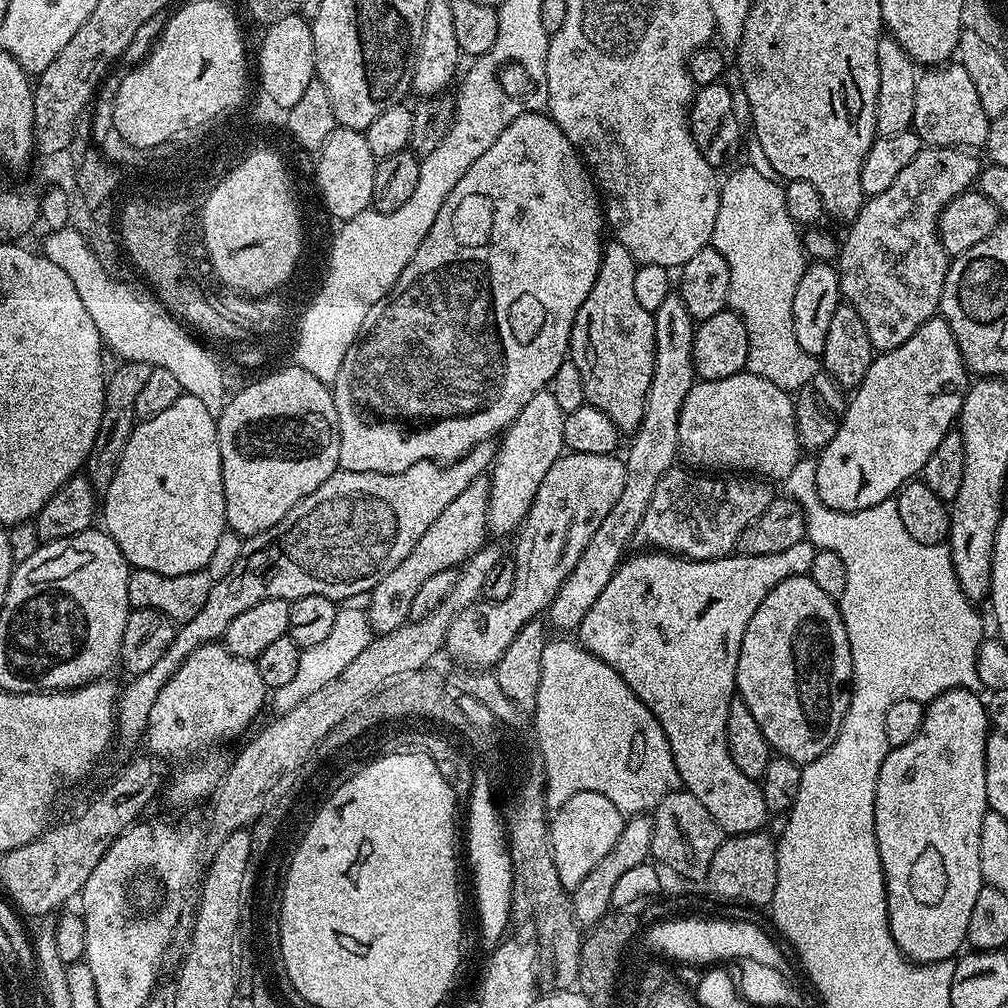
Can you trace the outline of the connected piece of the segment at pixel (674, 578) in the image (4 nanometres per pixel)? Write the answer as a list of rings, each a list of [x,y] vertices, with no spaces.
[[[801,542],[790,546],[790,550],[782,550],[778,554],[762,554],[761,556],[729,554],[720,556],[716,560],[689,560],[682,556],[674,556],[671,552],[640,550],[637,556],[629,555],[616,569],[616,573],[613,574],[606,586],[606,590],[602,590],[602,594],[598,594],[598,602],[594,602],[594,606],[590,606],[586,618],[582,618],[578,629],[579,643],[584,645],[585,650],[593,652],[599,660],[610,665],[626,682],[626,686],[630,686],[630,690],[634,690],[634,694],[640,701],[656,715],[666,738],[670,742],[670,750],[674,754],[674,766],[680,775],[681,785],[706,806],[706,810],[728,834],[761,831],[770,816],[759,783],[746,778],[746,774],[742,774],[742,770],[738,770],[738,766],[734,766],[734,758],[730,758],[730,750],[726,742],[726,710],[737,695],[736,671],[738,670],[738,654],[742,650],[742,638],[746,634],[746,626],[750,626],[750,618],[754,618],[754,610],[758,610],[758,606],[762,606],[762,598],[766,598],[766,594],[770,594],[770,590],[786,578],[807,576],[810,566],[814,562],[816,551],[818,549],[814,545]]]

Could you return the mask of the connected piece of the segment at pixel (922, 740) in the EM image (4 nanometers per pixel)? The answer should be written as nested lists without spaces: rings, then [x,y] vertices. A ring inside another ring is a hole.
[[[952,688],[931,697],[918,734],[910,742],[892,748],[878,770],[874,830],[888,895],[888,925],[896,945],[918,964],[952,960],[965,947],[970,913],[978,890],[985,887],[978,866],[978,838],[982,818],[990,811],[986,802],[986,742],[990,721],[985,701],[976,695],[967,688]]]

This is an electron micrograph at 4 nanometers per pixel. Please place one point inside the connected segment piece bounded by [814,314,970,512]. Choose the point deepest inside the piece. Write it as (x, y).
(912, 396)

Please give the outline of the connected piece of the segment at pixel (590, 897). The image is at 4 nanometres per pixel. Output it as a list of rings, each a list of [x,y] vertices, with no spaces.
[[[632,814],[625,819],[622,834],[618,834],[618,840],[608,854],[588,874],[582,878],[578,887],[571,889],[573,918],[581,929],[593,928],[604,919],[612,908],[612,894],[614,882],[622,878],[630,866],[638,866],[649,859],[652,850],[653,821],[644,814]]]

